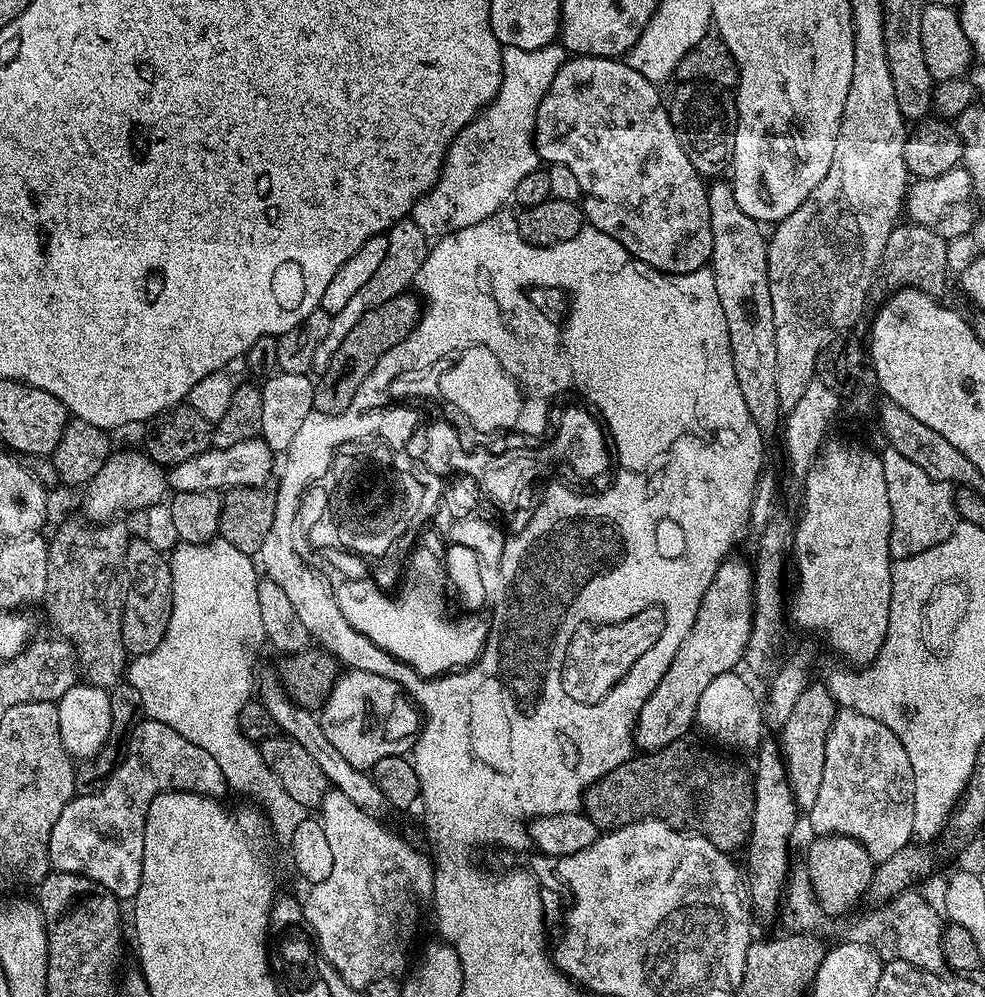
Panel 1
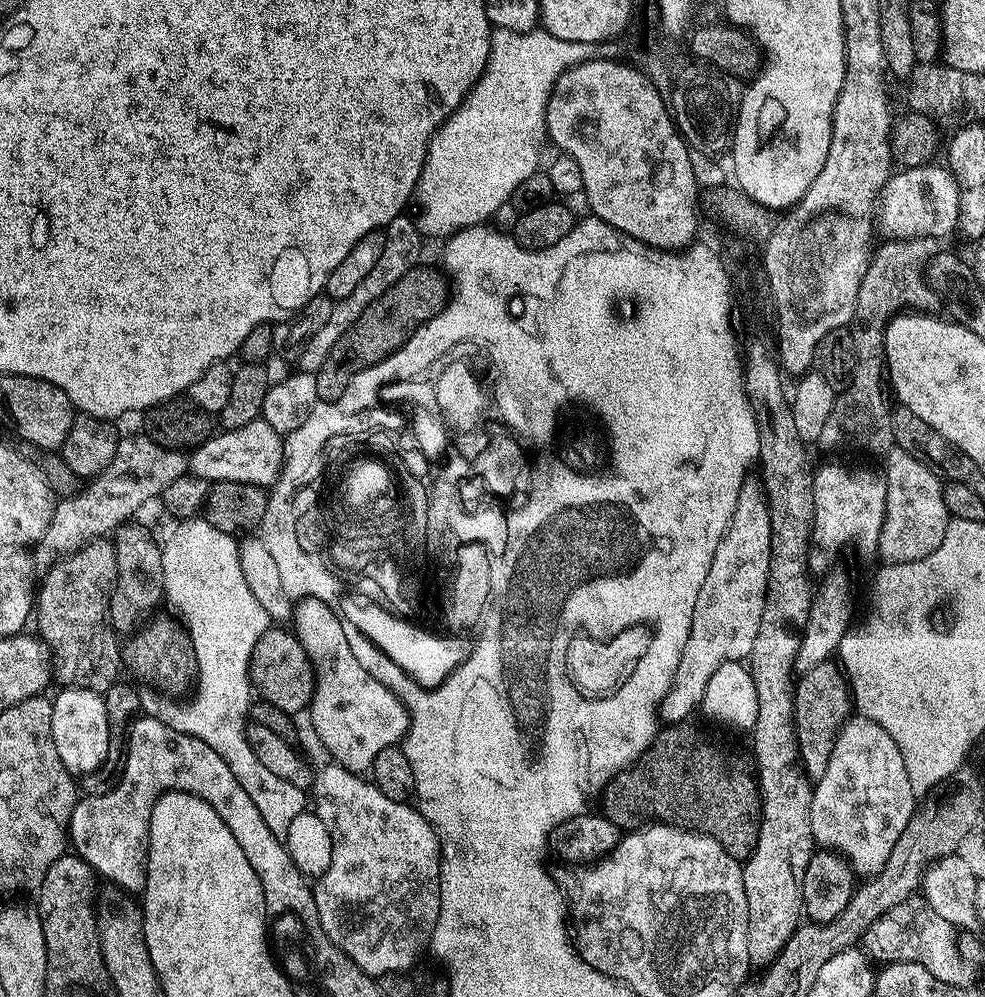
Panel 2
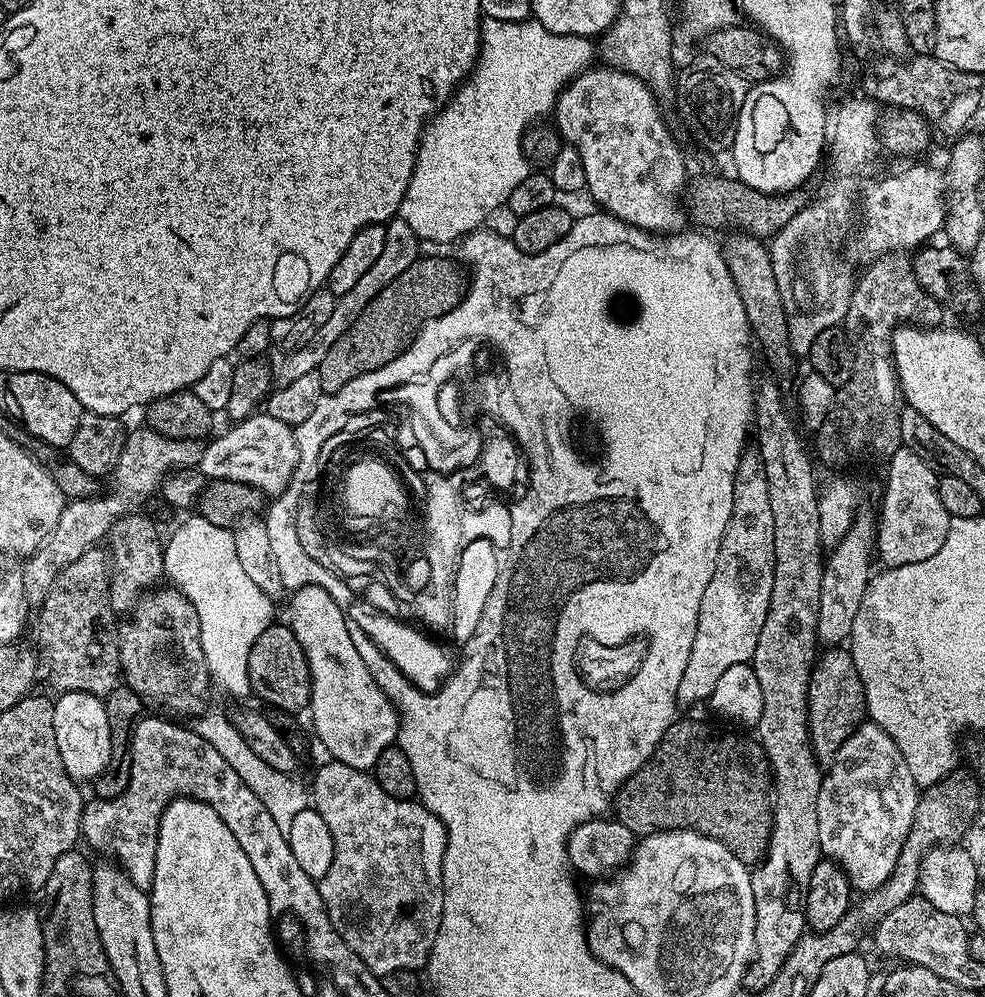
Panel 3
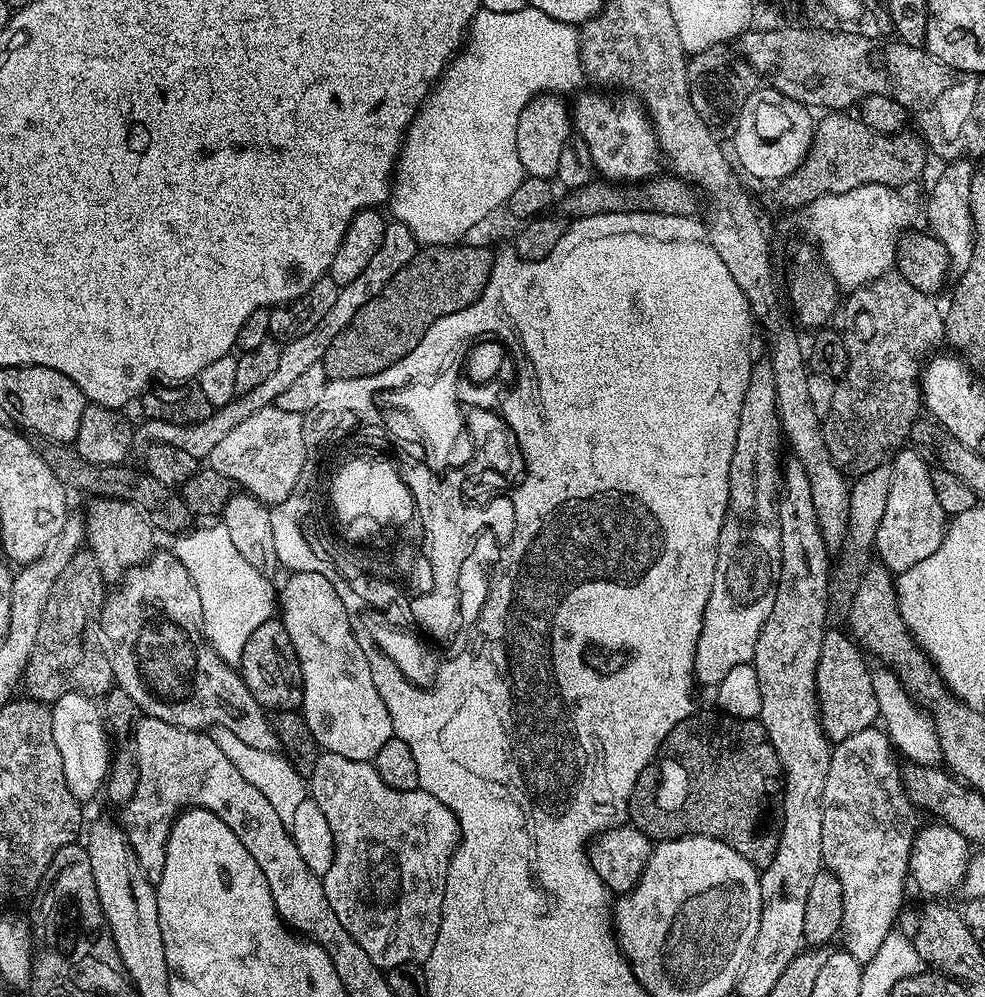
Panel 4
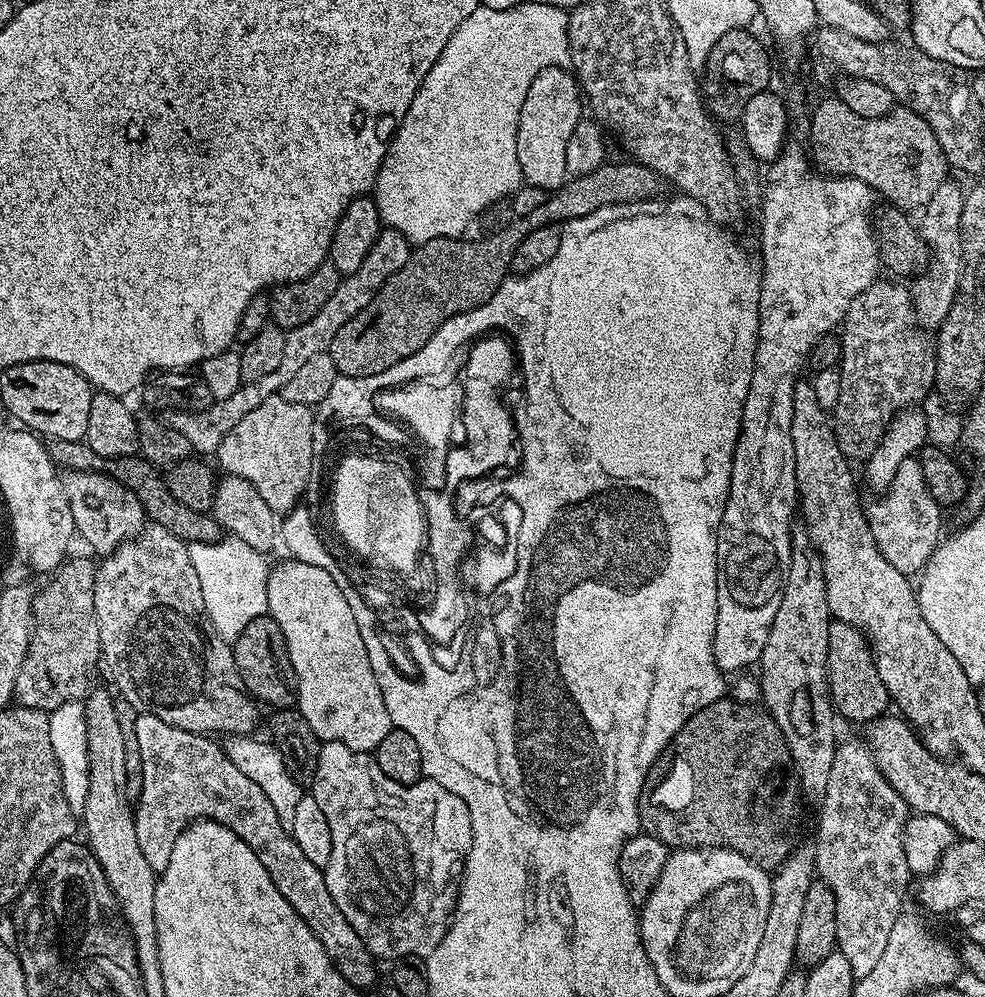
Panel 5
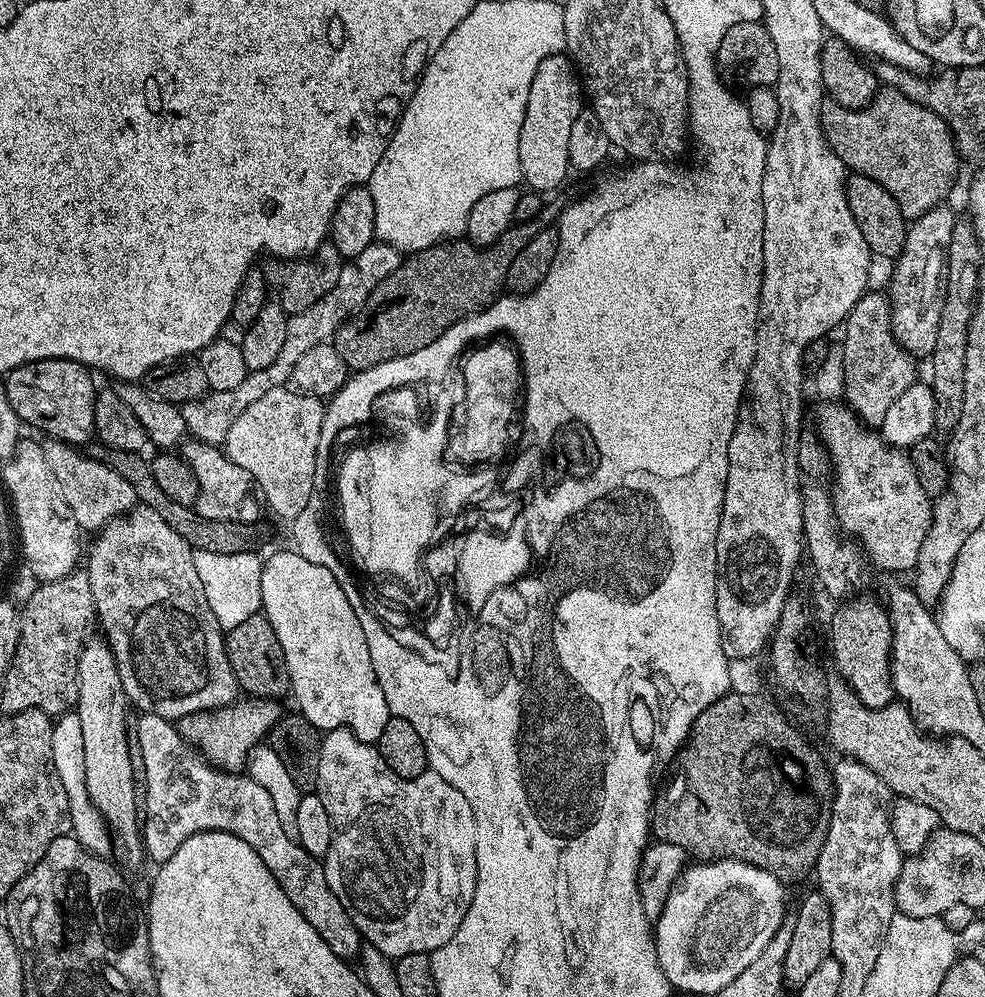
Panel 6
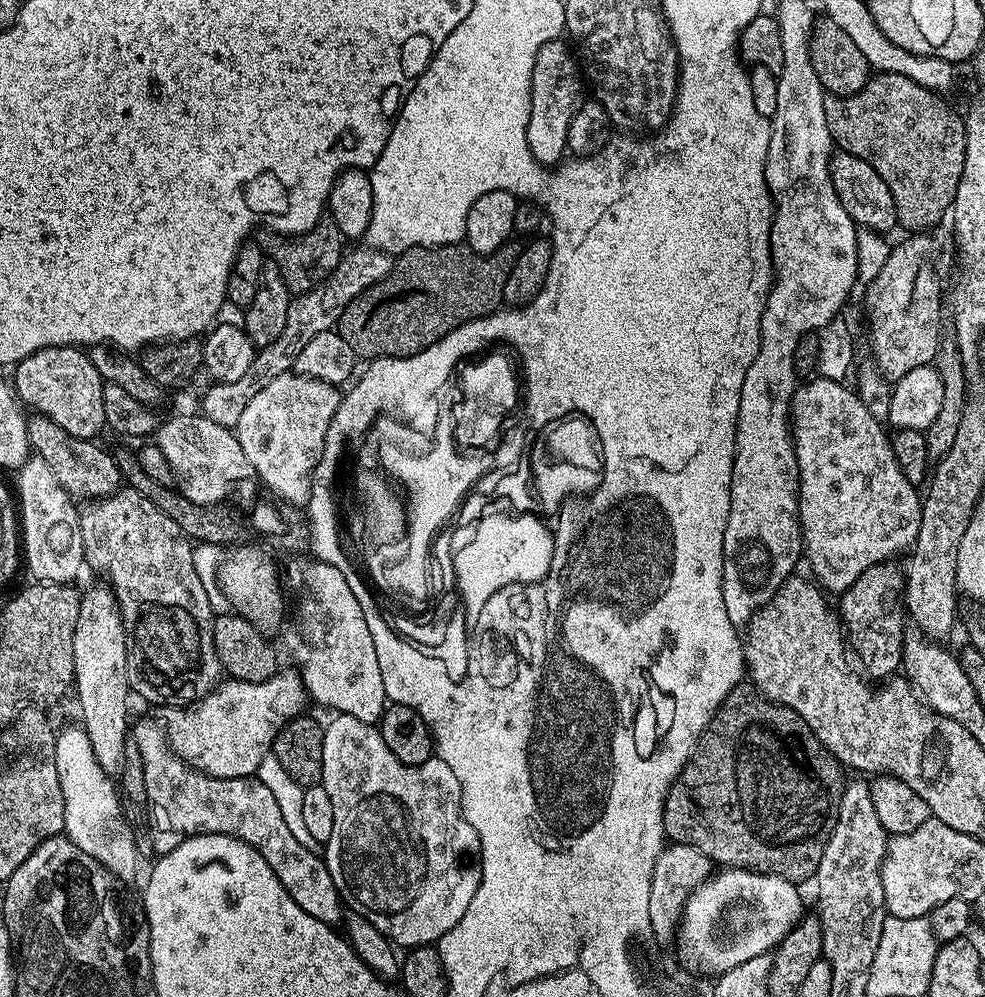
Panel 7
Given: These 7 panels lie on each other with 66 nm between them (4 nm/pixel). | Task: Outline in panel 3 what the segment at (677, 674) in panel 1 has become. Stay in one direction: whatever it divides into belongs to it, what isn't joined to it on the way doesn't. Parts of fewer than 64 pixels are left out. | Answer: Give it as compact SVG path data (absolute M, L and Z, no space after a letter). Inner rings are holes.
M745 451L743 458L738 462L738 474L734 480L734 510L730 510L730 522L726 526L726 534L722 538L722 546L718 550L718 562L714 566L714 574L710 578L710 586L706 586L706 590L702 594L702 606L698 606L698 626L694 630L694 644L690 650L688 665L682 674L682 680L678 682L677 701L681 705L696 704L699 700L707 701L712 693L718 678L722 677L722 673L733 666L734 663L749 663L754 654L754 646L758 646L758 634L762 630L762 622L766 622L766 614L770 606L770 590L774 590L774 514L770 514L770 490L766 482L766 474L764 467L760 461L759 451Z

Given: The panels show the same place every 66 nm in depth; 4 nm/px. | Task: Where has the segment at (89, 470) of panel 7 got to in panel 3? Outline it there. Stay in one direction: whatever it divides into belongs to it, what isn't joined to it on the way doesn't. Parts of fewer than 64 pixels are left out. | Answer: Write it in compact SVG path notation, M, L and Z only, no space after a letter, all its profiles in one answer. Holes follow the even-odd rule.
M129 514L118 520L106 537L110 564L115 569L110 580L110 600L112 611L116 614L131 613L137 601L149 590L155 589L164 576L164 544L156 541L155 526L146 517L136 515L140 514Z

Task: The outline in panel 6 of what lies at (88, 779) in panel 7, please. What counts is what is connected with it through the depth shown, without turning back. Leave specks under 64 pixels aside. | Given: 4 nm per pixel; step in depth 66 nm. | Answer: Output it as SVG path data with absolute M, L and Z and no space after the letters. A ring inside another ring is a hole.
M69 710L55 717L52 726L50 747L54 750L54 770L58 770L58 778L62 778L62 787L66 790L66 798L70 802L70 818L72 819L71 835L86 850L96 856L107 857L114 848L112 834L100 816L100 811L92 805L86 780L86 754L82 751L82 722L78 722L75 711Z

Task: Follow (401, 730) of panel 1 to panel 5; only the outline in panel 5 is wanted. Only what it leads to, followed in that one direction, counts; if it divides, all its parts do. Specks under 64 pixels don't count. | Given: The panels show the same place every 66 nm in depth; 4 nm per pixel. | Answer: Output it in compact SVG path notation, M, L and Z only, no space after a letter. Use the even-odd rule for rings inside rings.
M284 558L277 568L275 565L268 573L266 598L267 615L278 622L286 642L286 650L289 651L290 665L296 675L295 703L302 718L310 722L314 734L318 734L321 742L333 740L350 746L350 750L375 753L382 738L386 738L386 734L392 731L392 719L386 710L386 702L382 702L378 678L374 678L374 670L370 670L370 658L366 654L362 634L358 634L361 617L357 609L353 608L352 602L338 588L331 571L310 562Z

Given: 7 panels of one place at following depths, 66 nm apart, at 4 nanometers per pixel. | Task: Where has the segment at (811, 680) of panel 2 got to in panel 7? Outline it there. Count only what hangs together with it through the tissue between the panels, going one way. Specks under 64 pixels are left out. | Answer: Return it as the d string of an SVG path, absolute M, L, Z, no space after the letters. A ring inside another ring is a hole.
M896 562L875 564L867 568L839 597L838 615L844 625L847 643L858 664L860 659L859 667L863 675L873 681L876 679L876 682L895 677L902 668L906 605L901 596L905 579L905 569L901 565L899 568Z

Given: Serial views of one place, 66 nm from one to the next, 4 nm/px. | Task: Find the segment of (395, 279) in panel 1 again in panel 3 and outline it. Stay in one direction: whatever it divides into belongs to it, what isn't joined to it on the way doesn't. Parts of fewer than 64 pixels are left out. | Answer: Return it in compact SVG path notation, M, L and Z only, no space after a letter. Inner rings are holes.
M393 218L386 225L386 246L382 246L382 254L378 257L378 262L374 262L374 266L370 266L370 270L366 270L365 276L354 286L354 290L350 290L350 294L339 297L334 306L334 314L330 314L330 322L326 322L326 326L322 326L314 334L314 338L310 338L310 342L306 342L306 346L302 346L298 350L287 353L283 357L284 360L278 364L278 371L275 373L274 380L277 385L289 384L294 382L294 378L302 378L302 374L310 374L319 369L322 358L326 358L326 354L330 350L330 346L334 346L334 342L338 342L338 338L342 338L342 334L346 334L346 330L350 330L352 324L360 320L362 310L366 310L366 306L376 297L382 290L386 290L386 286L390 286L390 282L394 282L394 278L398 278L398 274L402 274L402 270L406 270L421 255L422 241L420 237L414 234L414 230L410 230L410 226L402 219Z

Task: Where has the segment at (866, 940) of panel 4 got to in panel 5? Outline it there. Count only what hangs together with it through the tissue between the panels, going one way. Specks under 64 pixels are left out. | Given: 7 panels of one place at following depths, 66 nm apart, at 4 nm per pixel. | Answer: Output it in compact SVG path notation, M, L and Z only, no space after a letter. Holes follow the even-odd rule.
M848 740L845 744L843 741L836 749L834 766L830 766L830 782L826 782L822 797L824 805L820 808L820 829L814 839L816 871L819 879L834 890L834 902L838 906L836 947L846 954L846 962L850 962L852 975L857 978L870 973L881 958L896 917L901 915L904 891L910 881L904 849L904 827L910 809L898 790L886 782L882 770L878 770L871 747L860 740Z

